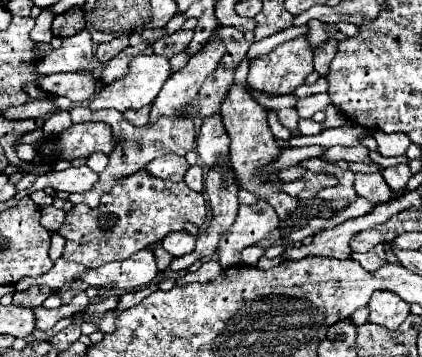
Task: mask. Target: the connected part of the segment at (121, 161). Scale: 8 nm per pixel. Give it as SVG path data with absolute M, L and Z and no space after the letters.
M73 106L70 111L71 120L73 124L83 122L103 122L113 128L113 132L117 134L119 138L119 144L117 144L117 152L111 152L109 154L109 164L107 168L99 174L99 182L95 184L95 188L87 194L81 194L81 196L69 196L67 200L71 204L89 204L89 206L99 206L99 198L101 194L105 194L107 190L111 190L111 186L123 178L123 176L129 176L141 168L147 166L147 162L151 162L153 158L159 158L163 154L179 154L179 156L185 156L193 144L195 144L195 124L191 118L183 116L183 118L159 118L153 126L135 127L125 120L123 114L115 109L102 109L91 110L89 106Z

